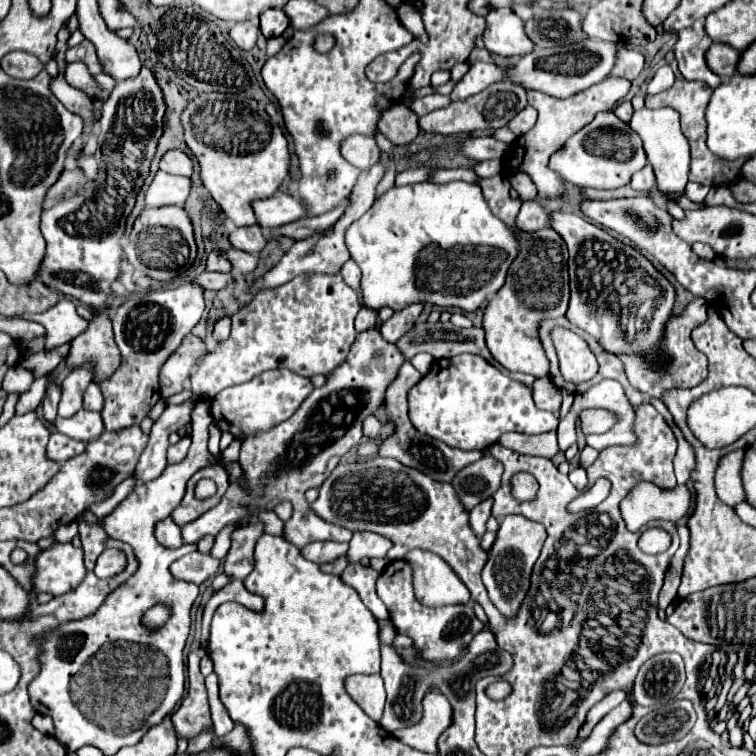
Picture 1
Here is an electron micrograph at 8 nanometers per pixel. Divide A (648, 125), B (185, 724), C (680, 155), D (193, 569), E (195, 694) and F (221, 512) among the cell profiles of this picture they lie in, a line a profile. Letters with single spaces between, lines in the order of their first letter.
A C
B E
D
F

